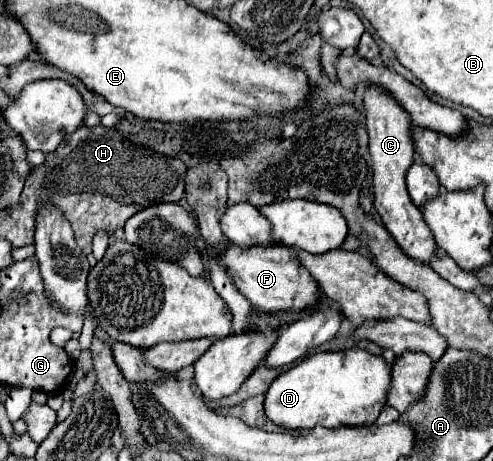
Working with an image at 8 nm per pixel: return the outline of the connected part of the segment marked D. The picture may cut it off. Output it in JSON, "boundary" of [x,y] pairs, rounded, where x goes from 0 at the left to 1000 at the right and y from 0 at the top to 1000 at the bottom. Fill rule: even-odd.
{"boundary":[[[714,753],[698,761],[653,761],[621,774],[568,818],[552,826],[552,835],[540,848],[535,866],[535,892],[544,909],[560,922],[572,922],[580,931],[633,931],[641,922],[653,926],[746,926],[763,913],[775,883],[783,879],[783,852],[791,844],[791,796],[787,787],[755,770],[730,753]]]}

